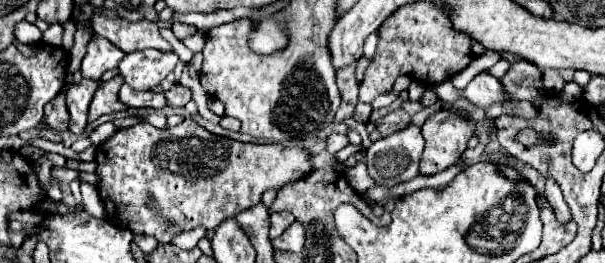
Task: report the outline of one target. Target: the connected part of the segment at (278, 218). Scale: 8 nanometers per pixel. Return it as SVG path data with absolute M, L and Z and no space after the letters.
M290 212L272 214L272 216L270 216L270 222L272 222L272 226L270 226L270 238L272 238L272 240L278 238L278 236L292 224L292 220L294 220L294 216L292 216Z

